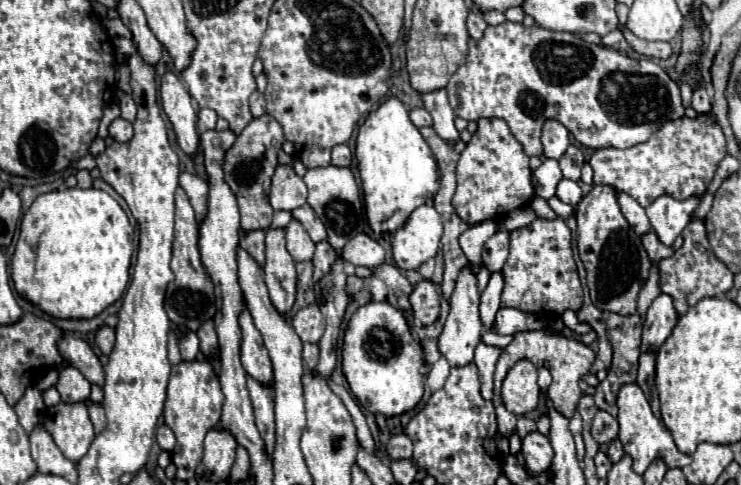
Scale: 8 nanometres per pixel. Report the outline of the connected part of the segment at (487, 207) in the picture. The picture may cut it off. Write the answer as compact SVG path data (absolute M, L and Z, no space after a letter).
M478 120L478 130L472 134L472 140L460 154L456 176L458 188L452 206L456 208L458 216L470 224L500 220L510 210L522 208L534 198L528 156L504 120Z

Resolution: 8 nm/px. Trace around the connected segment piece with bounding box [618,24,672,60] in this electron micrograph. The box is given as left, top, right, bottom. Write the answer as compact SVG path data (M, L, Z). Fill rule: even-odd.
M618 24L618 30L624 34L626 42L638 52L638 54L644 54L648 58L658 58L658 60L666 60L672 56L672 48L668 42L648 42L648 40L642 40L638 36L634 36L626 26Z

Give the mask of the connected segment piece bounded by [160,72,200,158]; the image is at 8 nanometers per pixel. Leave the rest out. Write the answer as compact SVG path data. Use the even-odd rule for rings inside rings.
M166 72L160 82L160 98L162 108L174 126L178 146L188 158L194 158L200 150L200 134L196 130L198 114L192 106L192 96L188 88L176 74Z

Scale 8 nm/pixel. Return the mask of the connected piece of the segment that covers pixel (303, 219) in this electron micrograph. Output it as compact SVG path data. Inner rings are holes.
M304 204L296 210L292 210L292 216L306 228L306 232L310 234L310 238L314 242L320 242L320 240L326 240L326 230L324 230L324 224L320 222L320 218L316 216L316 212L310 208L310 204Z

